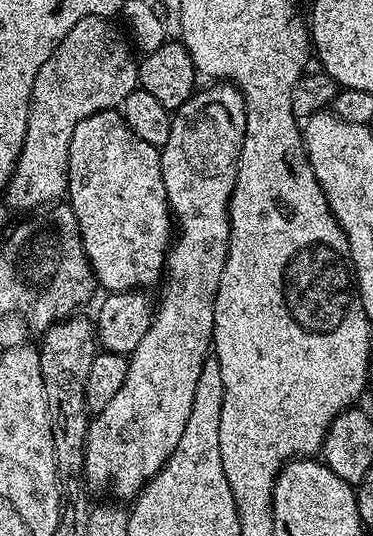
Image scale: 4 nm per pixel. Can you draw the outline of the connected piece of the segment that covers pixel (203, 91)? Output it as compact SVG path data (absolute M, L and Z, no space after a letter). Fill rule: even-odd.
M216 81L212 87L201 86L184 104L172 112L172 124L170 125L170 137L166 145L160 148L160 164L162 165L162 181L166 185L166 197L168 198L168 208L172 211L174 220L174 238L168 249L166 260L166 278L163 280L164 297L154 311L154 318L148 327L146 337L138 341L132 354L127 356L128 368L126 369L126 379L122 381L122 389L118 389L118 394L112 398L106 409L95 412L94 418L88 425L88 436L86 437L86 453L84 454L84 477L93 492L109 491L117 500L135 500L136 496L143 491L150 480L158 474L164 467L164 462L174 453L178 441L182 441L182 432L186 429L186 421L190 421L190 413L194 405L194 389L198 389L198 377L204 368L204 361L210 351L212 342L212 322L214 321L214 305L216 304L216 294L218 285L222 281L222 269L226 265L228 256L228 242L230 241L230 227L228 225L228 202L234 189L236 180L236 170L238 169L238 157L242 149L242 141L246 133L246 109L244 108L244 98L242 93L233 83L227 81Z

